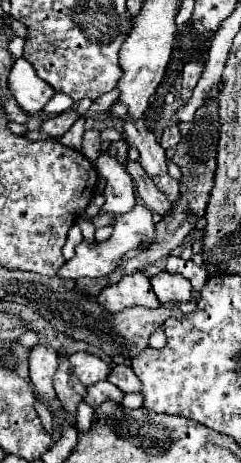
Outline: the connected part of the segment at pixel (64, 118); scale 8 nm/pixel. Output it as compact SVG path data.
M66 110L54 118L48 118L42 124L42 132L46 132L48 136L62 136L78 118L80 118L80 114L76 110Z

